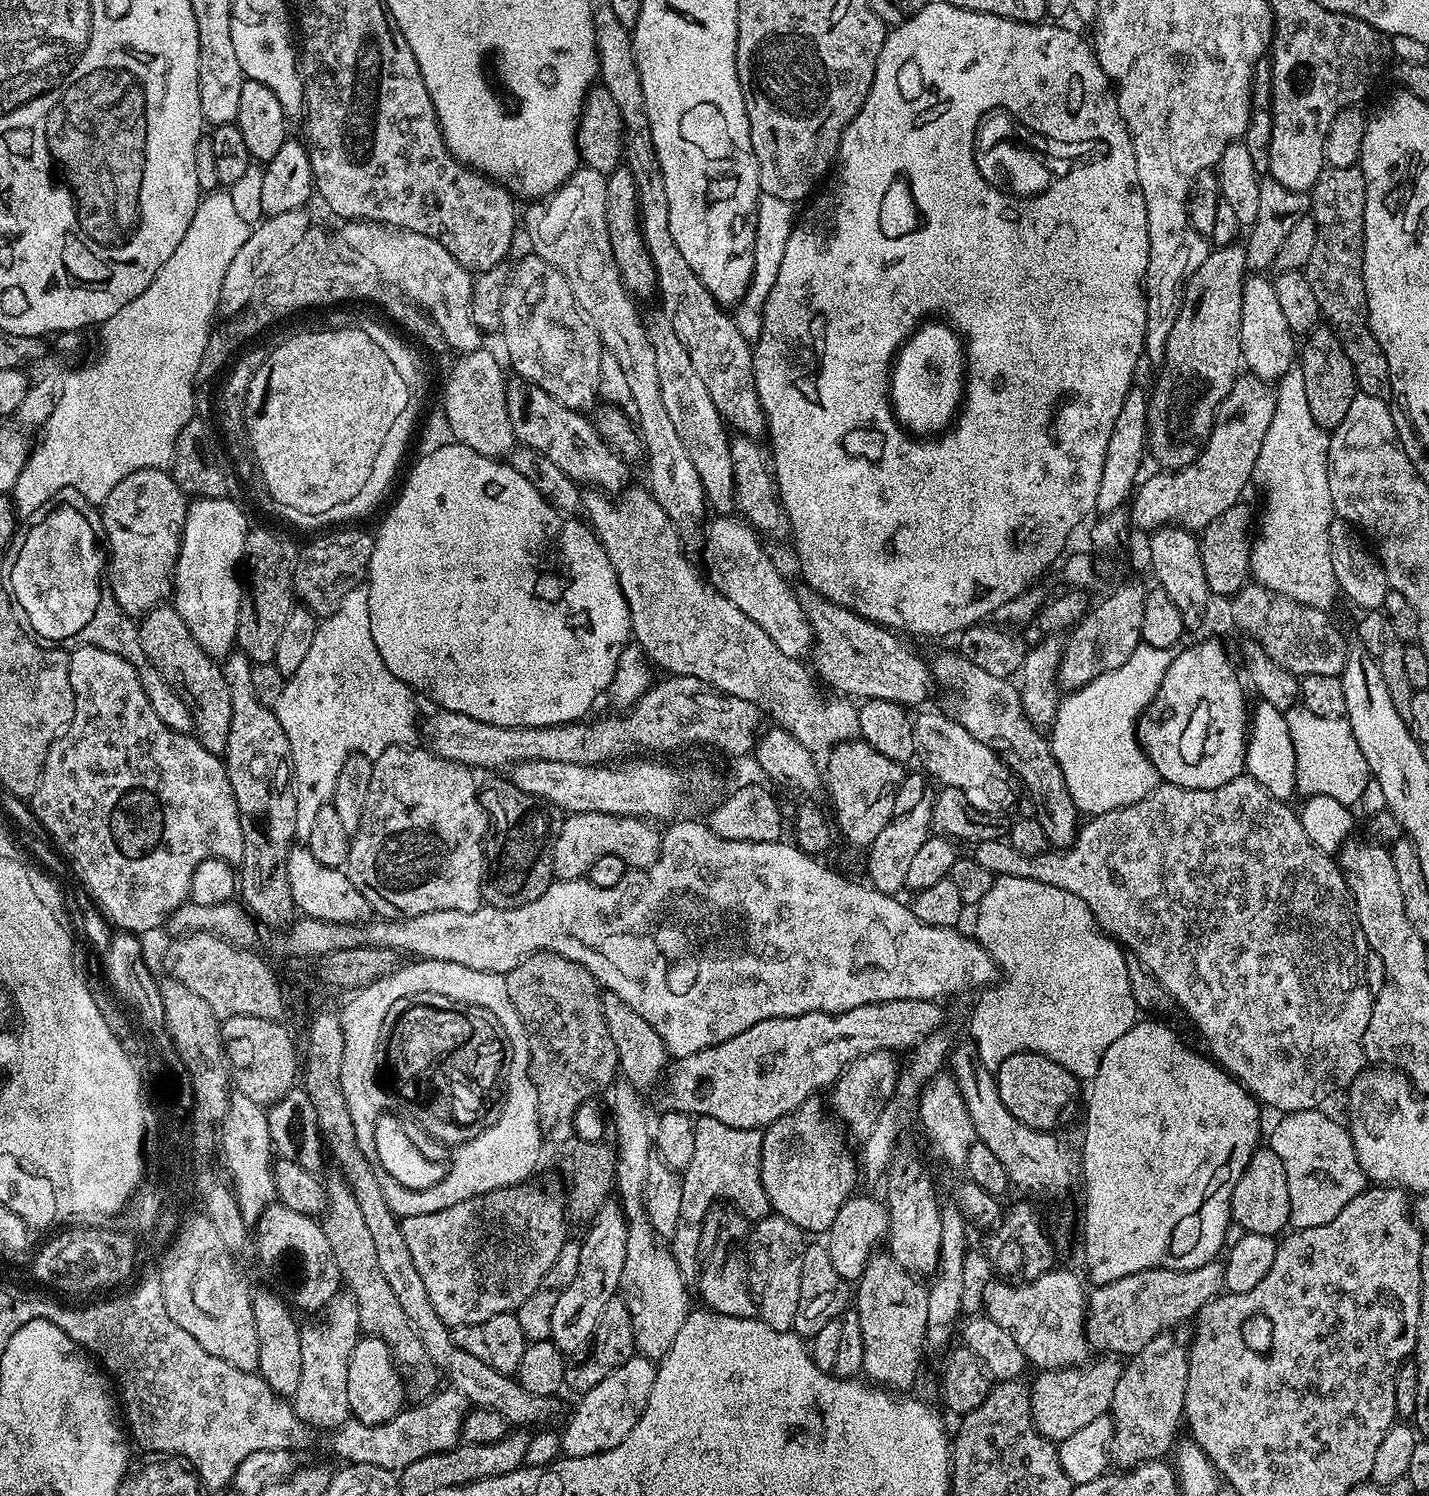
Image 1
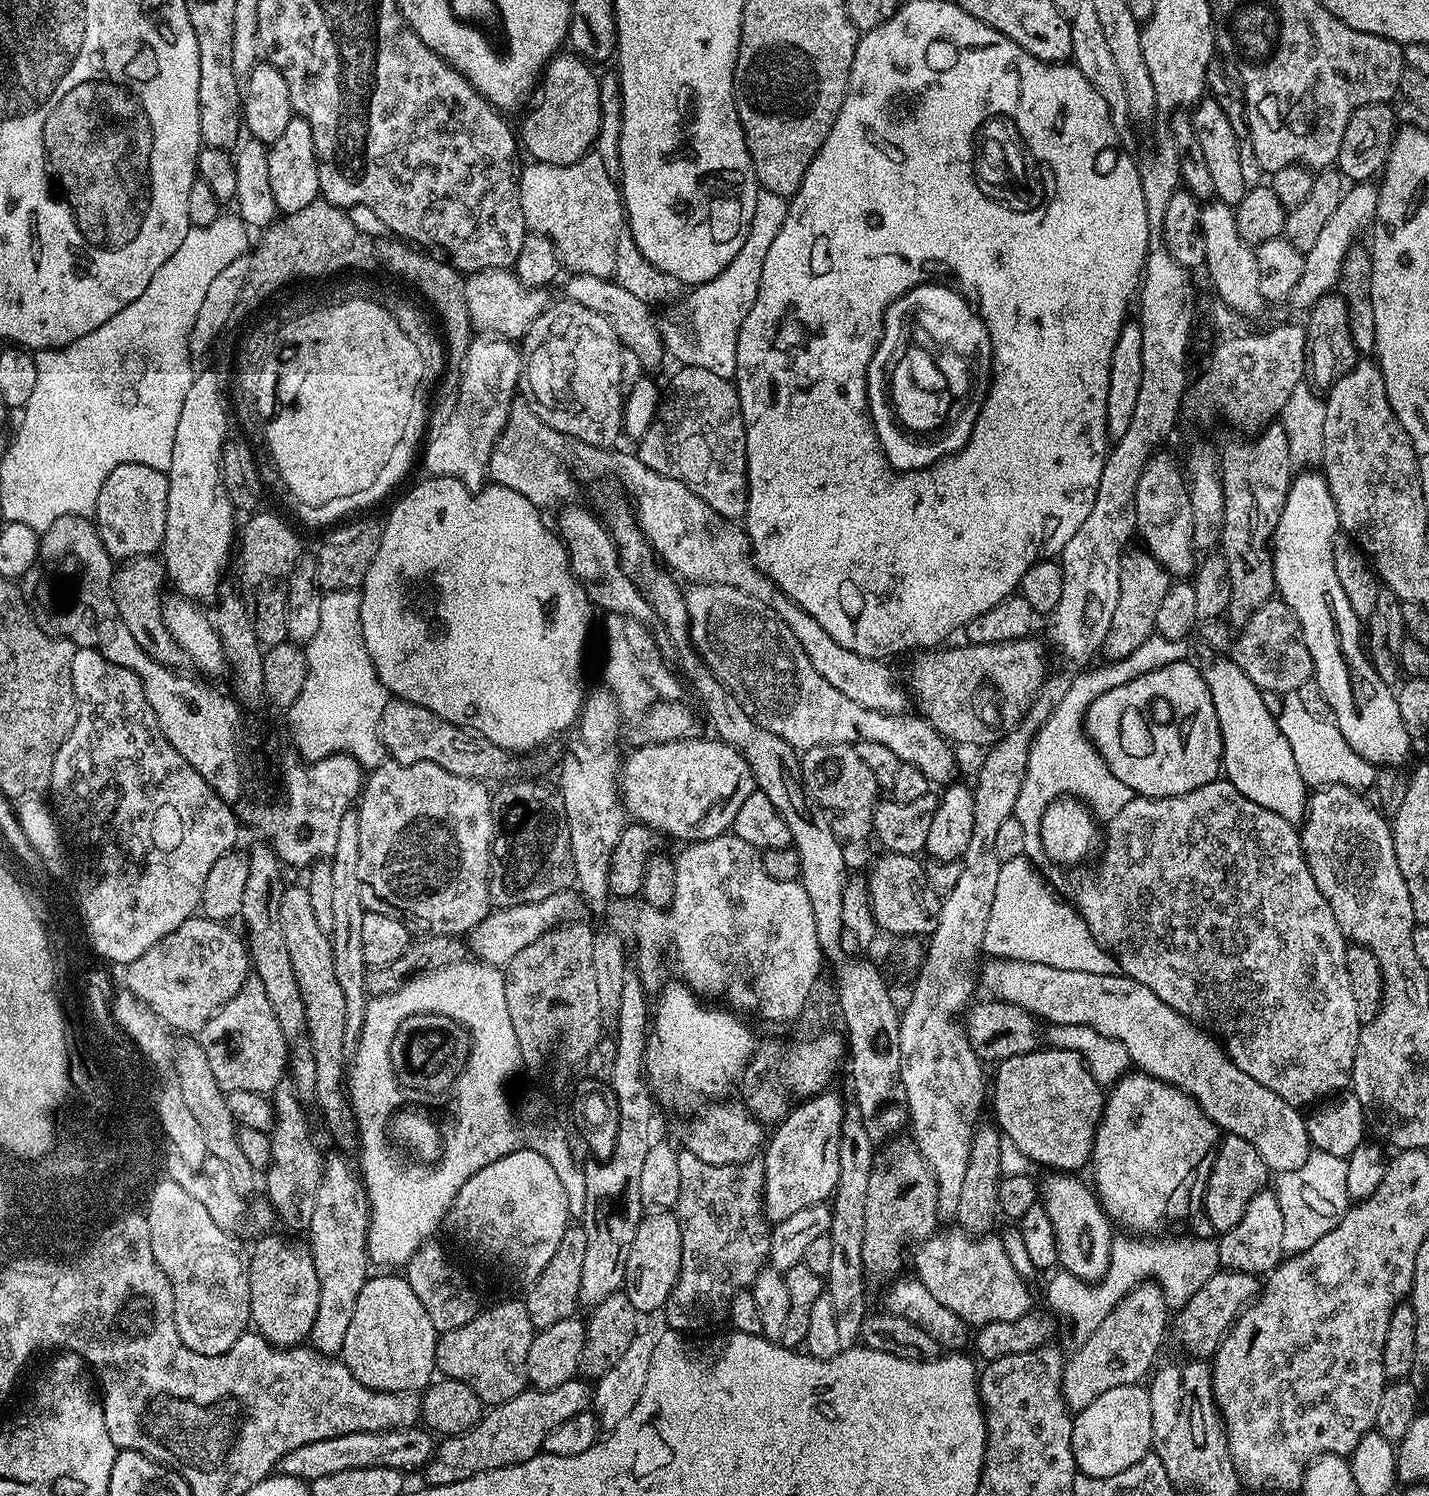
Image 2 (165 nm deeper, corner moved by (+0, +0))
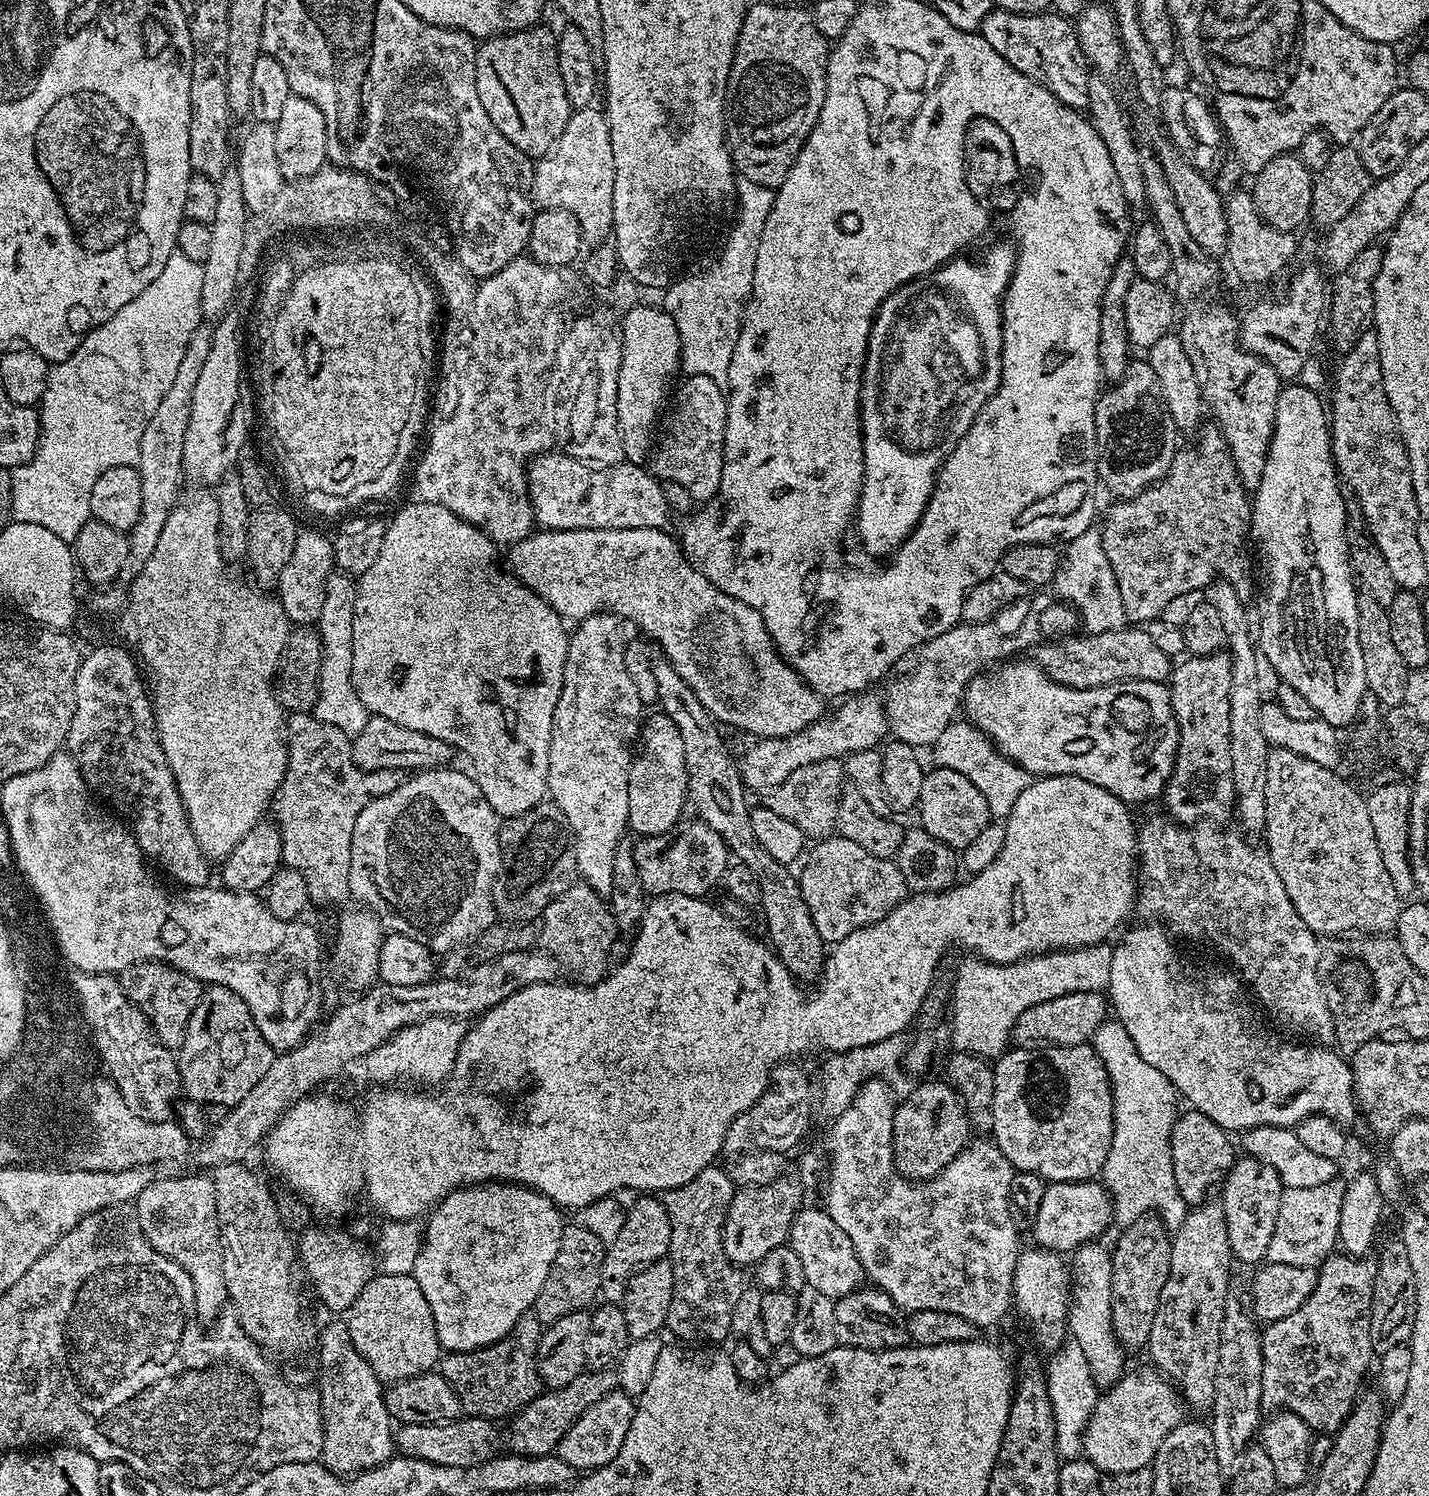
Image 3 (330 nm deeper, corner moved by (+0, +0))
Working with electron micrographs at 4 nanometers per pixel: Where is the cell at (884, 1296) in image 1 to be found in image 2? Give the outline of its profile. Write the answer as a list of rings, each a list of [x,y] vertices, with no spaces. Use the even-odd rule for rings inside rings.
[[[911,1139],[898,1141],[887,1143],[875,1153],[866,1193],[862,1262],[865,1273],[872,1275],[873,1272],[887,1278],[895,1277],[899,1273],[896,1271],[906,1264],[905,1257],[904,1260],[900,1257],[904,1244],[912,1246],[926,1240],[938,1228],[938,1192],[934,1174]]]

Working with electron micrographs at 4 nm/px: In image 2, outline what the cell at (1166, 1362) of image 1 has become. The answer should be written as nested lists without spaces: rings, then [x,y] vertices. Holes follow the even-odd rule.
[[[1219,1270],[1211,1278],[1203,1283],[1197,1292],[1190,1298],[1190,1302],[1186,1302],[1186,1306],[1178,1309],[1174,1316],[1174,1324],[1176,1320],[1176,1340],[1185,1348],[1187,1355],[1192,1358],[1211,1358],[1215,1356],[1220,1343],[1232,1329],[1232,1325],[1236,1323],[1240,1313],[1245,1307],[1259,1297],[1262,1291],[1262,1284],[1257,1277],[1246,1274],[1245,1272],[1230,1272],[1227,1270]]]

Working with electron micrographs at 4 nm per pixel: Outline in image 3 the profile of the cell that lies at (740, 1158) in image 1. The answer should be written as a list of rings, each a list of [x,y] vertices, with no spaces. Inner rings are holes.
[[[713,1166],[690,1178],[686,1186],[663,1193],[672,1231],[667,1259],[674,1274],[666,1328],[677,1336],[673,1336],[677,1341],[716,1346],[732,1332],[734,1308],[746,1287],[740,1273],[743,1271],[729,1260],[724,1249],[724,1223],[736,1189],[725,1169]]]

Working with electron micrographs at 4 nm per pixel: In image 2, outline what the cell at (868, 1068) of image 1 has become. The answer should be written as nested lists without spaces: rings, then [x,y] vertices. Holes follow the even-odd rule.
[[[832,1091],[805,1099],[803,1102],[791,1109],[788,1115],[775,1125],[776,1132],[767,1137],[766,1147],[762,1152],[762,1163],[764,1166],[764,1210],[763,1215],[769,1221],[777,1222],[792,1214],[812,1207],[815,1204],[823,1204],[836,1191],[836,1183],[839,1178],[839,1146],[840,1127],[846,1109],[845,1102],[834,1096]]]

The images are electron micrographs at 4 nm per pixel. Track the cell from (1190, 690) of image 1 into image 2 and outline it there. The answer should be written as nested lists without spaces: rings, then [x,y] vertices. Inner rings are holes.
[[[1187,659],[1176,660],[1173,664],[1167,664],[1153,672],[1142,674],[1122,686],[1114,686],[1114,690],[1106,690],[1106,694],[1102,694],[1088,707],[1086,717],[1086,735],[1088,739],[1100,752],[1100,757],[1104,759],[1110,774],[1114,774],[1114,778],[1118,778],[1118,782],[1124,782],[1126,786],[1130,786],[1130,790],[1136,796],[1181,796],[1190,790],[1198,790],[1198,786],[1206,786],[1221,775],[1224,743],[1218,726],[1218,714],[1214,710],[1214,702],[1210,698],[1210,690],[1206,686],[1201,669],[1199,667],[1195,668],[1194,665],[1188,663]]]

